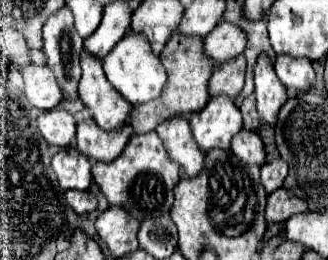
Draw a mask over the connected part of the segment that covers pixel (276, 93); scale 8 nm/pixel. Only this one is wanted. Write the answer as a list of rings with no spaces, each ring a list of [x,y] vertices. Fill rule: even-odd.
[[[261,56],[255,64],[255,96],[261,122],[265,126],[275,126],[279,110],[287,102],[287,94],[267,56]]]

